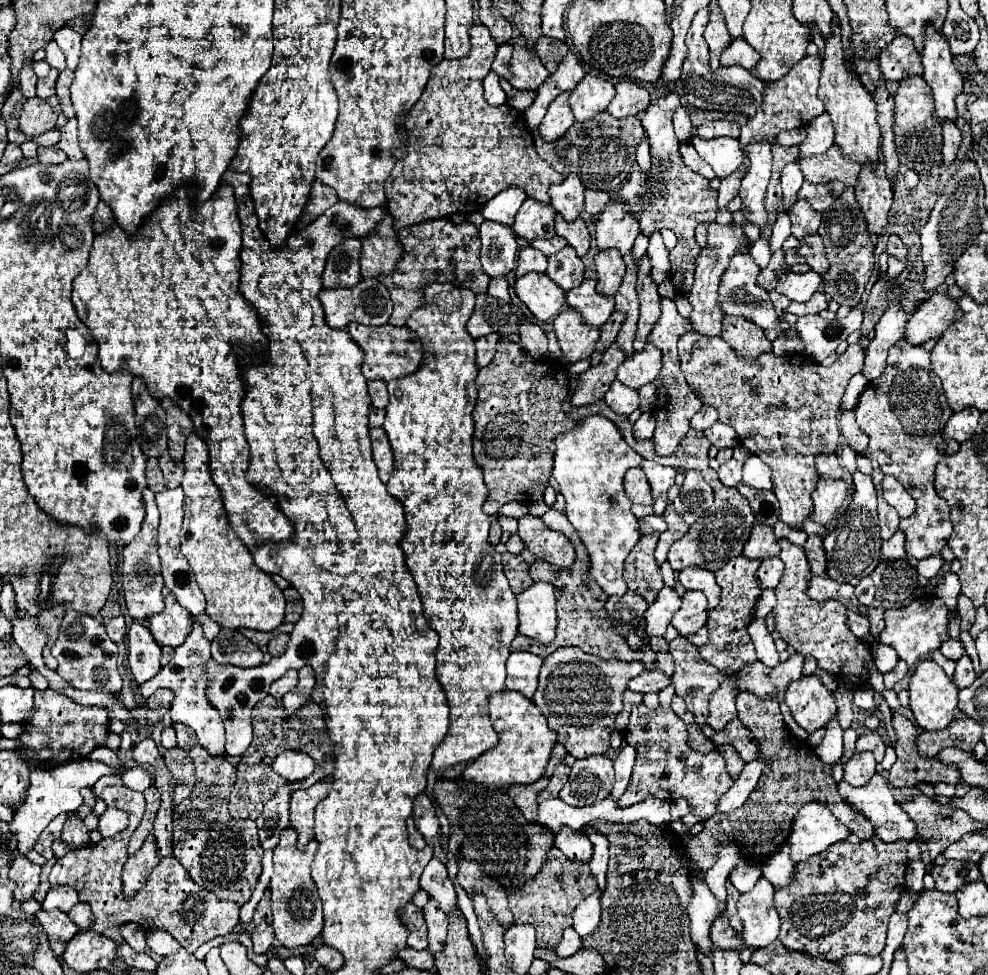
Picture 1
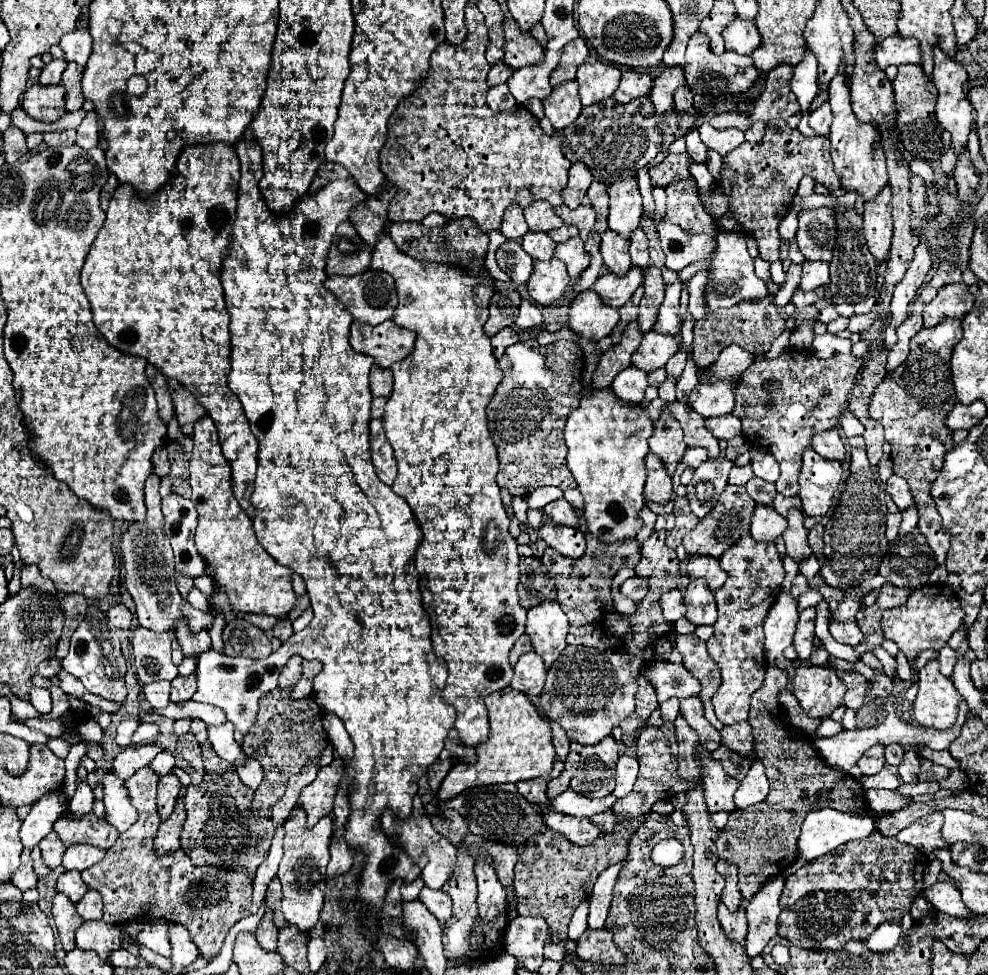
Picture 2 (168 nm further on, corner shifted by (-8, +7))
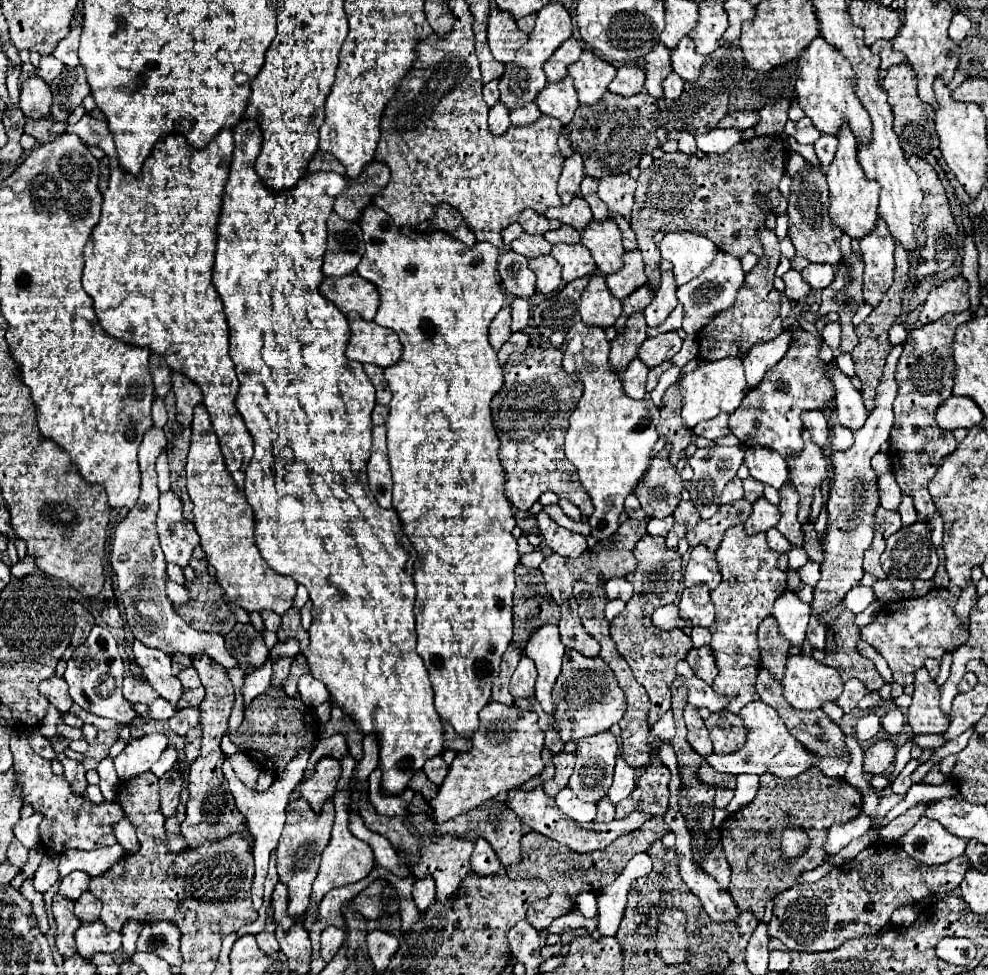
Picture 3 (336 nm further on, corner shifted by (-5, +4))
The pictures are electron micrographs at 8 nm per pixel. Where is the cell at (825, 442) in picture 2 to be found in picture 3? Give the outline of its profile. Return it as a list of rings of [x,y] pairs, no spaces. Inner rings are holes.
[[[806,411],[804,413],[804,425],[812,435],[812,441],[820,447],[824,447],[828,443],[830,437],[830,429],[828,429],[828,421],[822,415],[822,411]]]

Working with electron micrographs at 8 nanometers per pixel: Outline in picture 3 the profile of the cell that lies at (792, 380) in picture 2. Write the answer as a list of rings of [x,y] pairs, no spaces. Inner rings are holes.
[[[798,329],[798,333],[792,335],[784,359],[780,359],[776,367],[768,369],[762,383],[752,389],[744,397],[742,405],[730,415],[730,431],[740,439],[742,445],[750,447],[758,443],[776,449],[782,457],[786,457],[790,449],[802,447],[800,415],[808,409],[828,409],[828,403],[836,395],[832,381],[824,373],[824,363],[818,357],[820,343],[822,341],[818,335]]]

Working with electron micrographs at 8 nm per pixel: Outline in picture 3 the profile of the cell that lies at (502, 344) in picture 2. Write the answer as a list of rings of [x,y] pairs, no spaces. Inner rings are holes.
[[[512,333],[512,337],[508,339],[508,343],[498,353],[498,361],[504,365],[514,351],[522,353],[522,351],[526,351],[526,347],[528,347],[528,335],[526,333]]]

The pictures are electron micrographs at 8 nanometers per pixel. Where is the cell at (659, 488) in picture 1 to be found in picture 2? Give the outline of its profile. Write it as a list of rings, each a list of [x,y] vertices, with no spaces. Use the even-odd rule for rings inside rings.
[[[663,412],[659,422],[655,424],[653,436],[649,438],[649,448],[655,456],[661,456],[667,474],[673,476],[687,446],[683,442],[683,430],[675,422],[675,418],[671,418],[667,412]]]

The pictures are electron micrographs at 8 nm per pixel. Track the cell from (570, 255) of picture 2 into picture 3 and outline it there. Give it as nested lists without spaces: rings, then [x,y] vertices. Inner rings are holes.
[[[582,243],[576,245],[554,245],[550,255],[562,265],[562,279],[566,283],[592,275],[596,271],[596,263],[588,249]]]

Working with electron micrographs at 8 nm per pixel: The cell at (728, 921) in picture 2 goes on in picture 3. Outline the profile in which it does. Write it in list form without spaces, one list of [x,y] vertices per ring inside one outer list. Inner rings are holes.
[[[668,809],[664,821],[670,825],[670,831],[676,835],[674,851],[678,855],[678,873],[690,891],[702,901],[706,913],[714,921],[730,921],[738,917],[738,907],[734,905],[728,891],[724,891],[716,879],[702,871],[702,867],[692,859],[692,835],[684,825],[684,817],[680,811]]]

